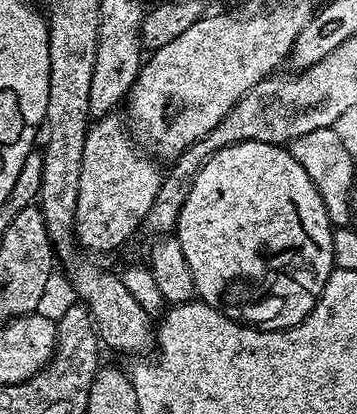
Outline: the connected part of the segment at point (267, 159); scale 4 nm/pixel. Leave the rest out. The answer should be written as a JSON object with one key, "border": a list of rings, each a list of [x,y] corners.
{"border":[[[241,142],[207,158],[204,168],[190,179],[188,200],[184,200],[184,208],[178,217],[176,236],[192,272],[195,295],[203,302],[218,304],[222,293],[233,282],[241,278],[265,279],[271,272],[285,270],[293,275],[301,289],[319,294],[335,269],[332,260],[334,232],[324,200],[320,200],[320,192],[316,192],[316,184],[308,180],[308,172],[296,164],[286,146]]]}

